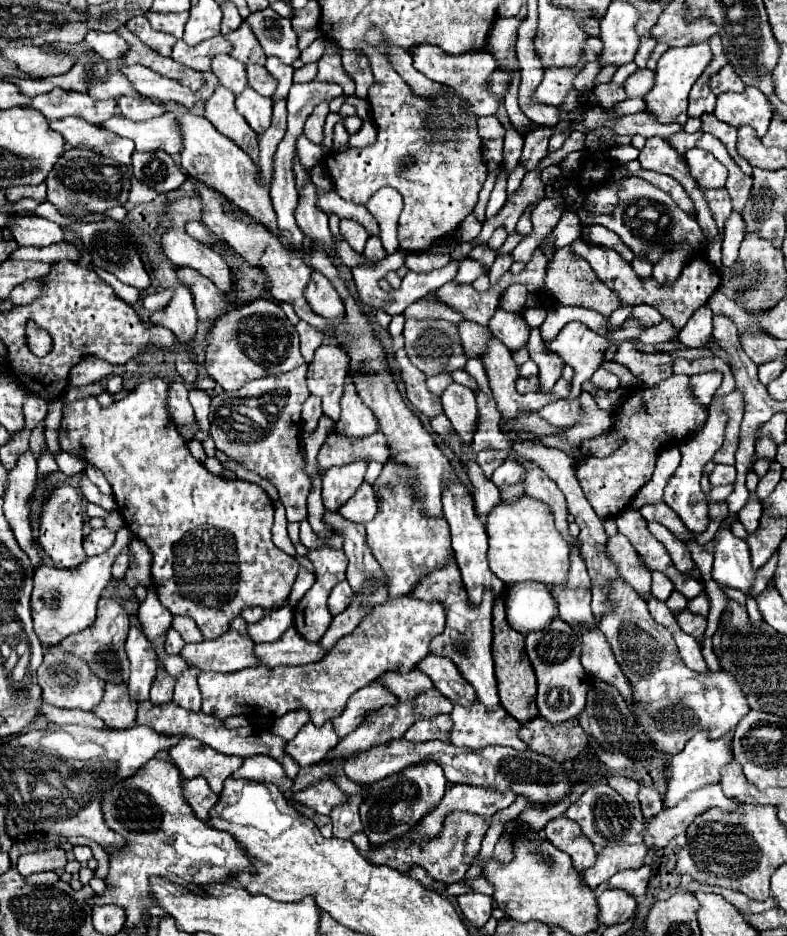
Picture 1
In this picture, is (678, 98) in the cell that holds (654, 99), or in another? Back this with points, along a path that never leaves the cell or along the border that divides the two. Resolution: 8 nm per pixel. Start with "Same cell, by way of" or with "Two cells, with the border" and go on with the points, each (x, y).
Same cell, by way of (666, 96)

